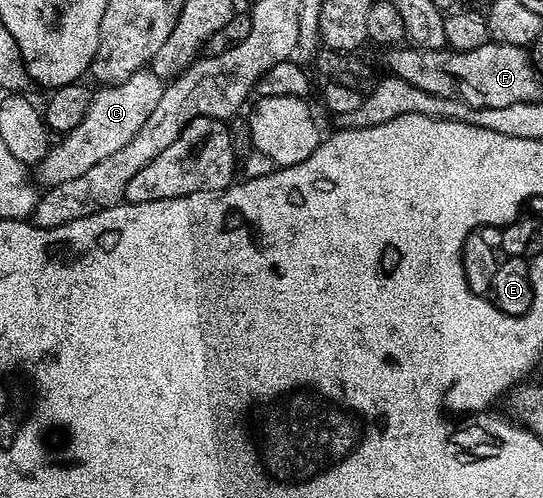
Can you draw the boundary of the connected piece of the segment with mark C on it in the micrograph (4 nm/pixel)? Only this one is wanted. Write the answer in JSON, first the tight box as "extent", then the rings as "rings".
{"extent":[37,68,164,187],"rings":[[[144,68],[137,71],[129,80],[119,82],[116,86],[106,84],[100,85],[91,95],[89,112],[85,115],[85,120],[73,128],[73,132],[62,135],[47,151],[46,156],[37,163],[39,170],[38,181],[44,187],[65,184],[65,180],[74,180],[76,176],[82,176],[84,172],[89,172],[89,168],[94,168],[101,164],[113,152],[118,152],[120,148],[125,148],[133,136],[141,129],[141,124],[149,120],[153,108],[157,108],[163,95],[164,79],[152,74],[150,69]]]}

